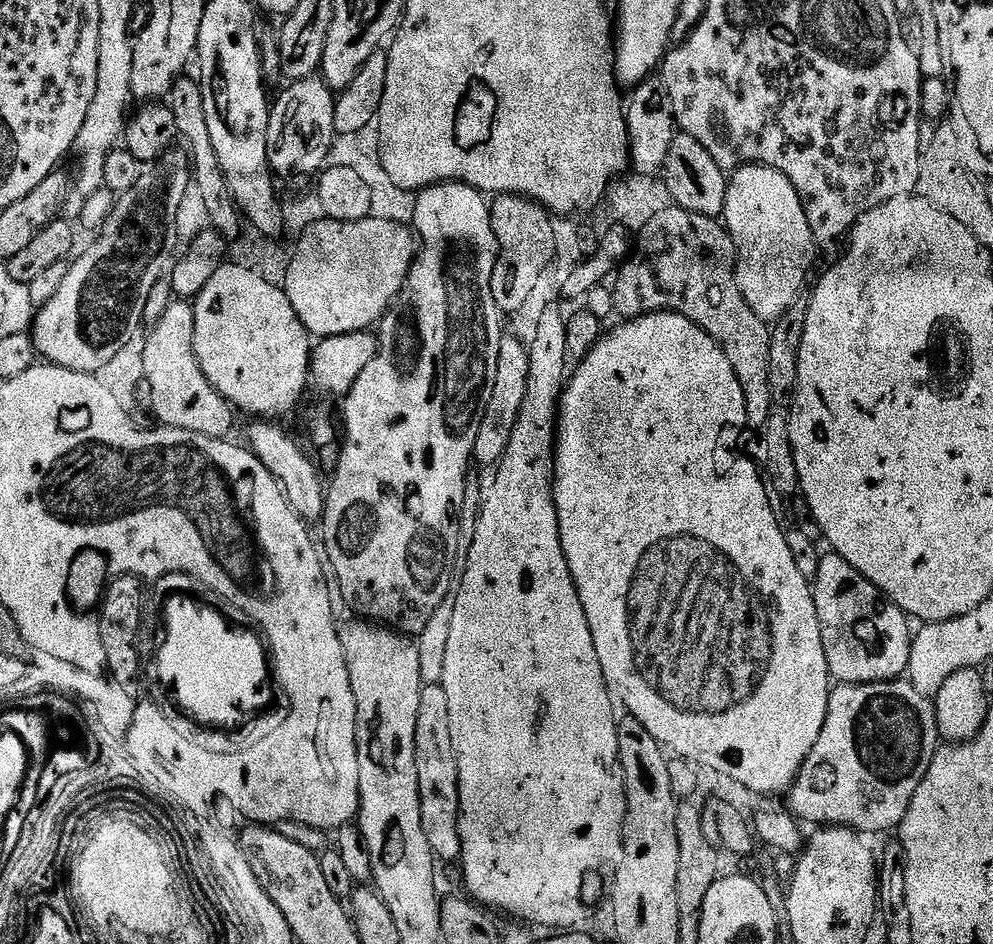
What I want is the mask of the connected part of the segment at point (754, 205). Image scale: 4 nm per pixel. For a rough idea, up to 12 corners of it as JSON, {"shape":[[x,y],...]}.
{"shape":[[731,173],[722,223],[742,298],[789,315],[812,264],[798,190]]}

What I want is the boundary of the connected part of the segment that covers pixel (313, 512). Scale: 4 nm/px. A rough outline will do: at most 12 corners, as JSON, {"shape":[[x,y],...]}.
{"shape":[[252,422],[247,447],[278,474],[296,515],[319,521],[326,484],[276,422]]}

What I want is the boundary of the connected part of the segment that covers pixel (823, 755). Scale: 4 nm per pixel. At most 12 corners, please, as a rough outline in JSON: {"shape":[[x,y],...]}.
{"shape":[[907,679],[833,687],[786,793],[812,826],[899,829],[940,739]]}

